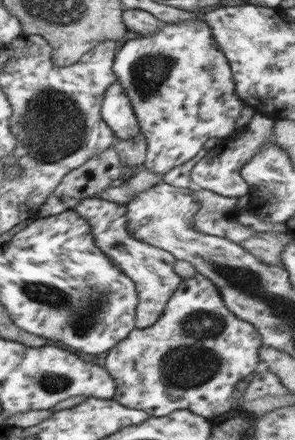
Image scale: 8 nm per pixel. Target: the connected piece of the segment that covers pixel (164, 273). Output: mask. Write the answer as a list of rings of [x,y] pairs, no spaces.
[[[98,197],[80,201],[74,208],[91,225],[95,244],[104,252],[119,270],[135,283],[138,296],[136,308],[136,328],[146,329],[156,324],[167,301],[183,280],[175,271],[175,257],[169,251],[154,247],[136,239],[127,228],[127,207]]]

